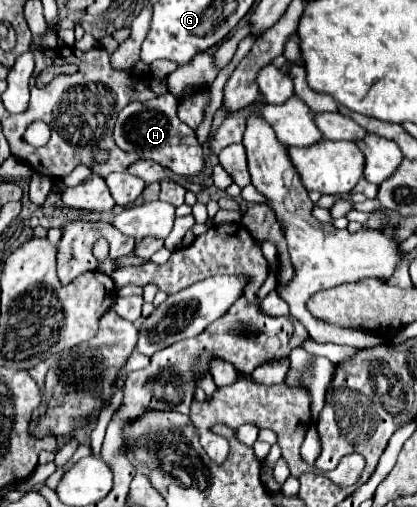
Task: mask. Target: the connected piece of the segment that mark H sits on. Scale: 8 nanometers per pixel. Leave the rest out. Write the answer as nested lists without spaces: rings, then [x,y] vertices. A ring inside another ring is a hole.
[[[163,94],[147,102],[131,102],[117,114],[113,138],[125,152],[139,152],[143,158],[153,160],[173,174],[193,176],[203,170],[203,148],[195,136],[195,130],[177,118],[177,98]]]

